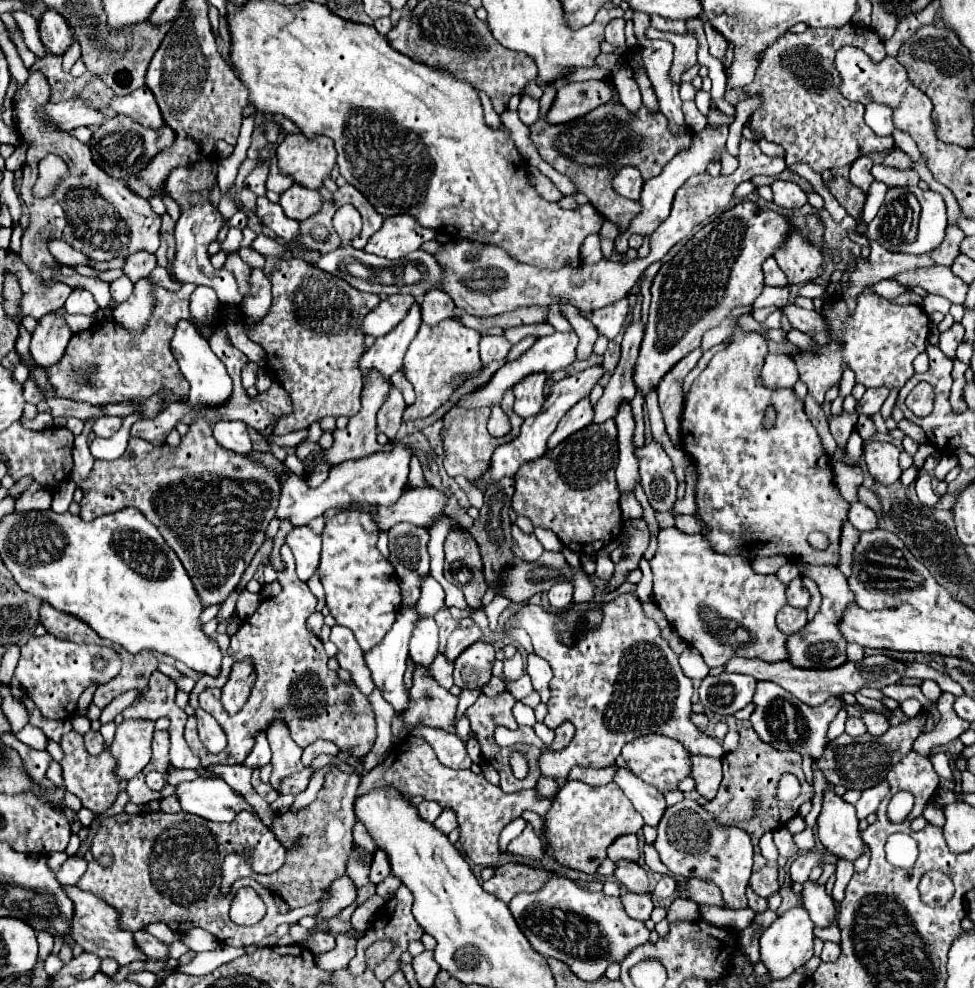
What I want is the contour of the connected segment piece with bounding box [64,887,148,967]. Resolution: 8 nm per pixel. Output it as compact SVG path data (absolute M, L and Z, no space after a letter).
M64 887L68 897L74 901L74 919L72 919L72 937L76 943L84 947L84 951L92 951L94 955L100 955L102 959L110 957L118 963L118 967L130 965L132 961L148 961L142 951L138 951L138 945L134 943L134 933L120 927L120 915L114 907L104 903L92 893L86 893L78 887Z

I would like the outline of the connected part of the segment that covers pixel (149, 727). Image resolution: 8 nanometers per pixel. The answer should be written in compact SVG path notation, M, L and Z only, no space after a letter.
M124 719L110 745L110 753L118 759L118 779L132 779L150 763L150 741L154 733L154 721Z

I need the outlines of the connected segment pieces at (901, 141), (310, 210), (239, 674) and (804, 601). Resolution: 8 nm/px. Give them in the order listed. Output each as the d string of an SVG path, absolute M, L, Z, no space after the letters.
M894 129L892 137L894 137L894 143L896 143L896 147L898 147L898 149L902 149L904 153L908 153L908 155L914 159L914 163L916 163L916 161L918 161L918 157L920 157L920 151L918 151L916 143L910 139L910 135L906 135L904 131L898 131L898 129Z
M292 185L284 195L280 195L280 205L288 217L304 221L320 209L322 197L318 191L306 189L302 185Z
M238 661L232 665L230 679L222 687L222 703L230 715L242 709L242 703L246 703L255 680L256 673L248 661Z
M794 579L794 581L788 585L786 595L788 595L788 605L792 605L792 607L806 609L808 603L810 603L810 593L804 589L804 585L802 585L800 579Z

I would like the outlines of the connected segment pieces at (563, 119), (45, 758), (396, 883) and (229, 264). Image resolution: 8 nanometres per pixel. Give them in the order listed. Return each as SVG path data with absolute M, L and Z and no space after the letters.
M584 81L584 83L564 83L558 87L556 101L546 115L550 123L568 123L588 111L608 103L616 93L616 87L606 81Z
M4 733L4 735L2 735L2 741L4 741L8 747L12 747L12 749L16 749L16 751L20 753L20 757L24 759L26 771L28 771L28 775L34 779L34 783L46 785L48 789L56 789L56 787L44 777L44 773L46 773L46 769L48 769L48 763L50 763L50 755L48 755L46 751L36 751L36 749L28 747L28 745L20 743L12 733Z
M388 875L384 881L380 881L378 883L378 889L376 889L376 893L384 899L384 901L388 901L396 891L398 891L398 887L402 885L402 881L396 877L396 875Z
M232 253L230 257L228 257L228 261L226 261L226 265L224 265L228 271L232 271L234 273L234 277L236 277L236 281L238 281L238 287L240 287L240 293L242 295L246 295L248 293L248 279L250 279L250 267L238 257L238 253Z

